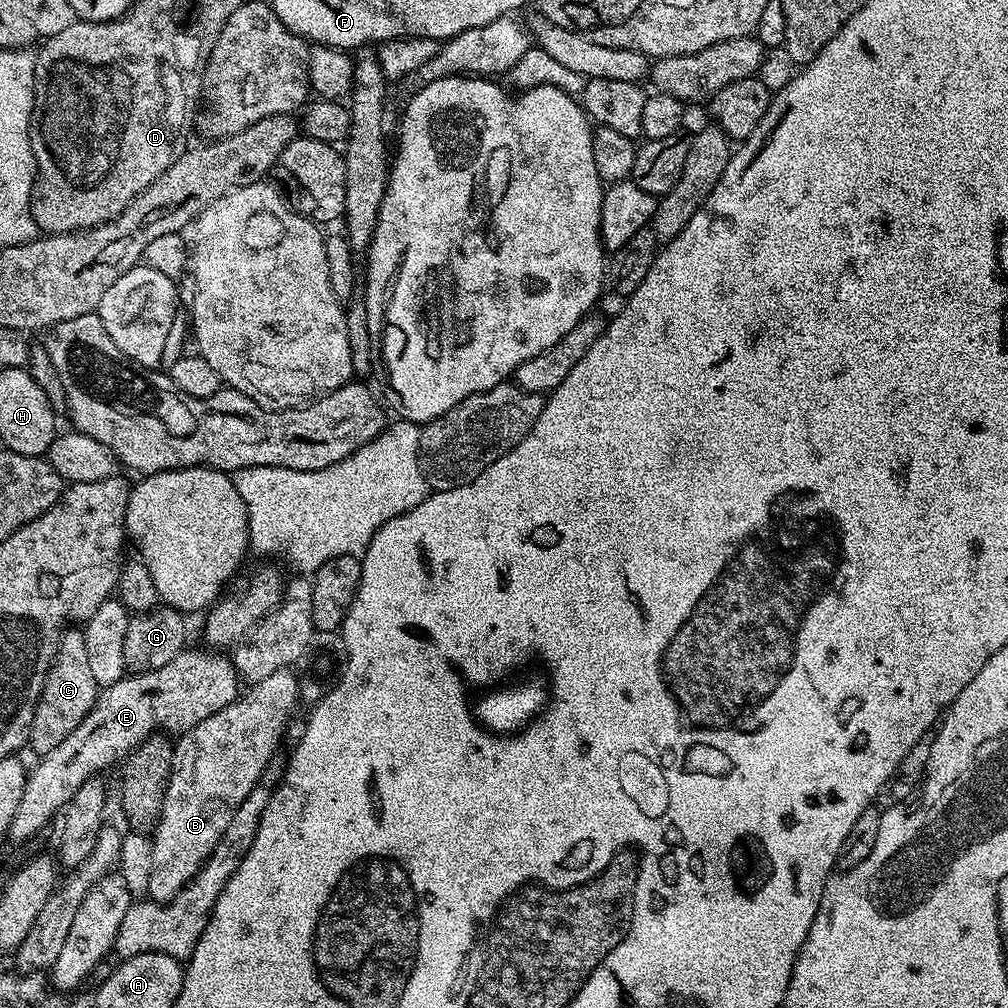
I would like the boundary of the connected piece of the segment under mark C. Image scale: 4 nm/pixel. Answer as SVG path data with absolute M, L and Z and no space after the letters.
M69 627L60 636L60 645L52 659L42 694L36 703L34 718L30 722L27 747L41 757L65 741L66 736L90 714L98 695L94 674L90 671L90 661L86 655L86 638L79 627Z

